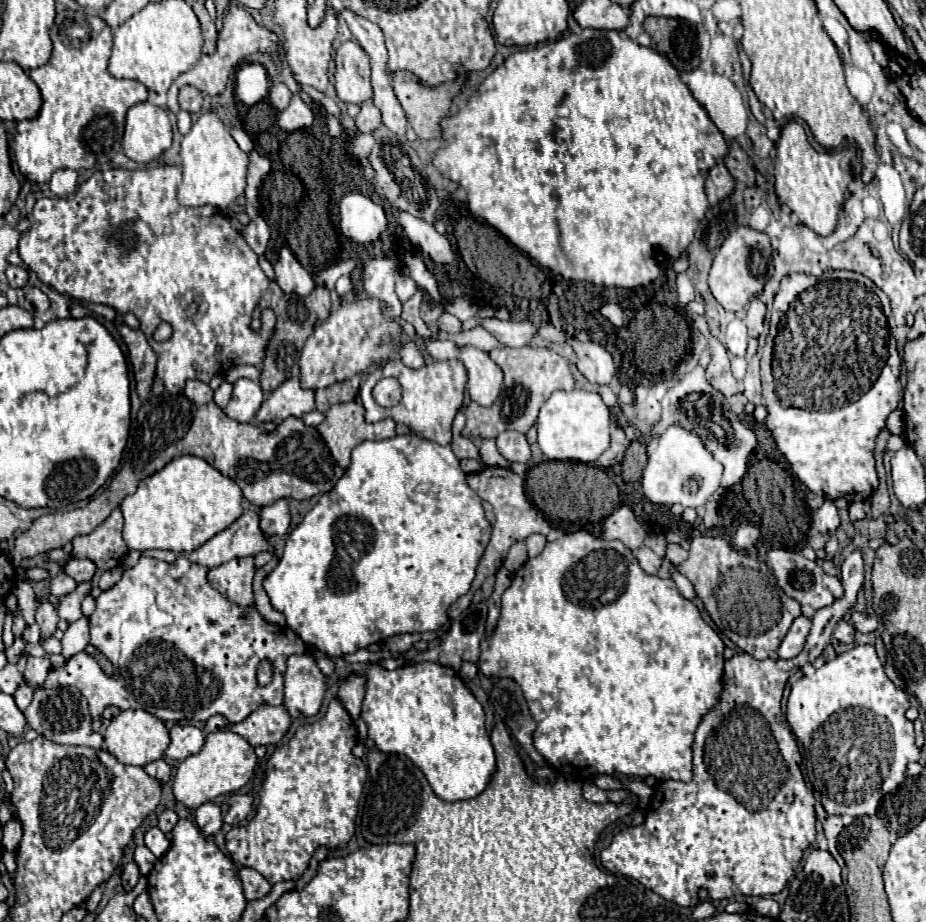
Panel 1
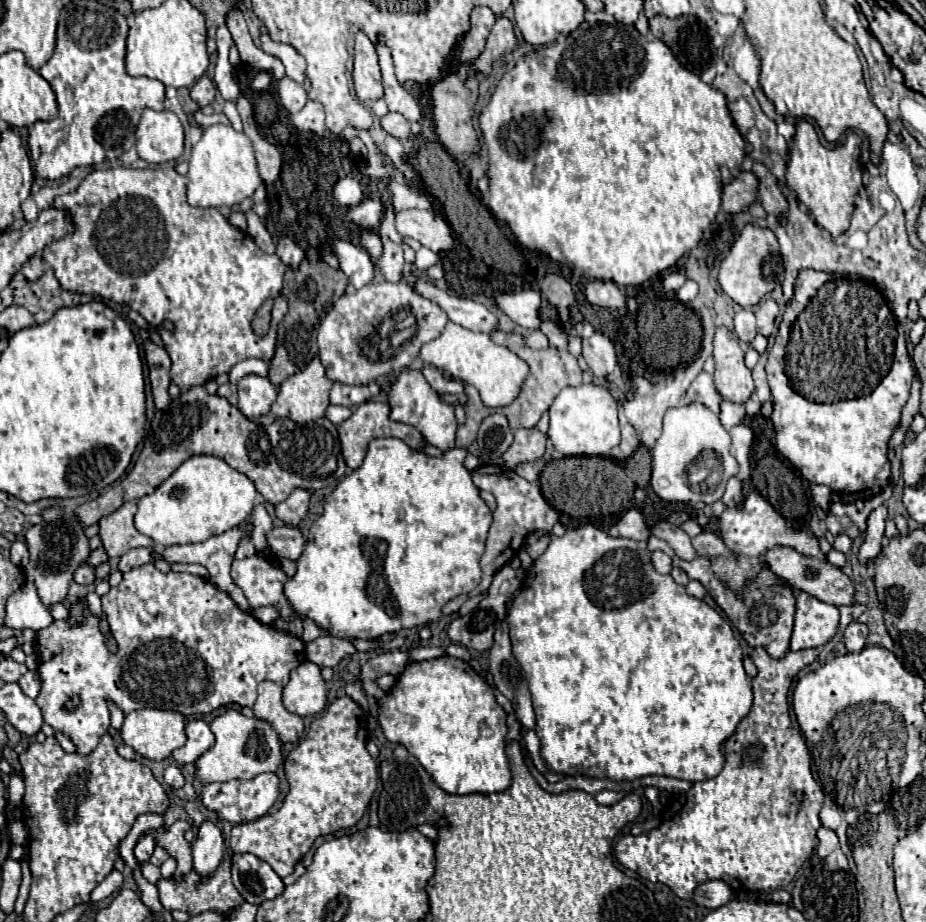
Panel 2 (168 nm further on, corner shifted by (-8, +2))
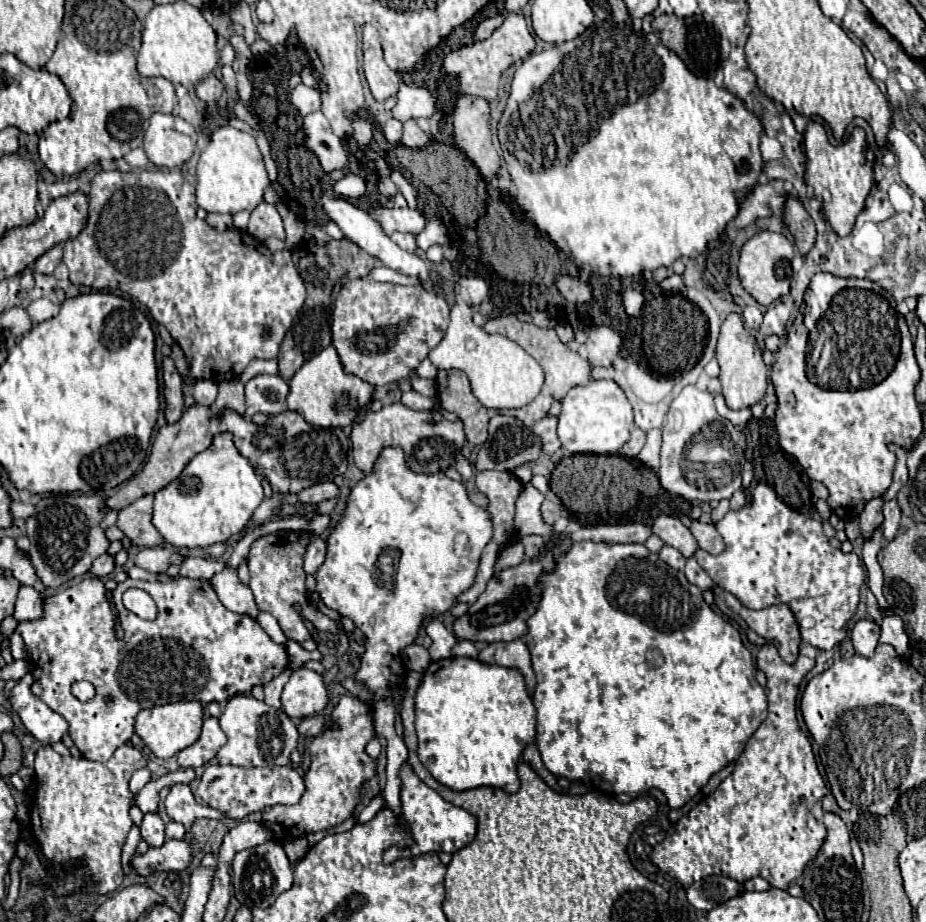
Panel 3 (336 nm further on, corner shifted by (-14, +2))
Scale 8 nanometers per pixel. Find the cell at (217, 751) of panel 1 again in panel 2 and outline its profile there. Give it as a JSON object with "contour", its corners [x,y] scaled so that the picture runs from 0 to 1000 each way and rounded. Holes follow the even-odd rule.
{"contour":[[[244,771],[227,784],[233,808],[212,825],[212,843],[218,851],[242,849],[251,845],[272,845],[281,838],[294,838],[305,825],[302,804],[296,791],[276,778],[263,778],[259,771]]]}

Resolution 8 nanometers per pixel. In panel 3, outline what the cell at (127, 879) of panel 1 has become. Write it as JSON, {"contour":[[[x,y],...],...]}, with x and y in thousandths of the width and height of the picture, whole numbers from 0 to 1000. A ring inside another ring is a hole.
{"contour":[[[156,882],[153,895],[151,895],[153,908],[160,916],[175,916],[177,914],[177,890],[171,882]]]}

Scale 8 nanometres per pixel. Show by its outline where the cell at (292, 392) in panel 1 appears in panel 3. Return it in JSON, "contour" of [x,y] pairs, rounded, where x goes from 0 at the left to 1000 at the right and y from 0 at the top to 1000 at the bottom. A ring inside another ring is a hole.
{"contour":[[[356,374],[335,392],[330,392],[313,411],[313,428],[311,428],[311,444],[324,448],[335,461],[339,463],[378,463],[384,459],[389,435],[387,424],[393,418],[391,411],[384,407],[371,405],[367,387],[363,379]]]}

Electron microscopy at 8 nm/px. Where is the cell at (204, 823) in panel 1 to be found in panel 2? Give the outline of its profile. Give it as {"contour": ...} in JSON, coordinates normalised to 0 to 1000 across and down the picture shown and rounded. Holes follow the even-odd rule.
{"contour":[[[222,888],[214,899],[212,914],[207,914],[210,943],[214,947],[220,947],[220,951],[225,951],[225,947],[229,947],[233,938],[238,938],[240,930],[242,930],[240,901],[231,890]]]}

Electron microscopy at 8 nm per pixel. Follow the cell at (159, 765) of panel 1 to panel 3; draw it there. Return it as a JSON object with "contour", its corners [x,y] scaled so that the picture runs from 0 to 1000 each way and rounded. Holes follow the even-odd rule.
{"contour":[[[188,851],[177,869],[179,882],[186,890],[197,893],[200,898],[205,897],[205,893],[214,886],[227,886],[227,888],[242,888],[244,884],[235,877],[227,877],[222,873],[214,873],[210,869],[210,862],[203,851]]]}

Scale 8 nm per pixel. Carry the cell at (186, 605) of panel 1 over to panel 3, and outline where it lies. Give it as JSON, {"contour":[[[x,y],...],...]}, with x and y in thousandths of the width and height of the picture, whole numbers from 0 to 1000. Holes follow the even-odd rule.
{"contour":[[[93,626],[60,645],[48,648],[45,669],[39,674],[22,674],[17,680],[17,687],[22,687],[28,697],[28,706],[32,708],[32,713],[39,713],[35,732],[48,747],[43,758],[76,784],[76,799],[80,808],[86,812],[89,821],[97,825],[117,825],[130,808],[138,806],[145,797],[145,778],[153,769],[201,758],[216,760],[218,765],[225,765],[227,760],[240,762],[257,752],[268,754],[274,743],[287,743],[294,734],[311,723],[309,704],[305,700],[298,700],[276,671],[246,663],[235,652],[225,630],[186,628],[184,632],[160,632],[136,628],[134,632],[127,632],[125,641],[121,641],[121,650],[134,680],[134,704],[123,689],[123,667],[108,626]],[[140,637],[156,639],[166,650],[171,658],[171,667],[166,674],[151,671],[132,656],[132,643]],[[82,739],[97,739],[104,747],[102,758],[93,762],[84,760],[78,754],[78,743]]]}

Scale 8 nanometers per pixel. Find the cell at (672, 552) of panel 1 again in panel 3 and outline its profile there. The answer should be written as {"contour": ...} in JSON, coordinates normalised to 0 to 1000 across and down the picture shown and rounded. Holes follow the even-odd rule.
{"contour":[[[724,559],[708,561],[704,567],[704,578],[711,580],[719,591],[730,593],[739,604],[747,604],[749,595],[754,595],[749,580],[741,569],[737,569],[732,561],[724,561]]]}

